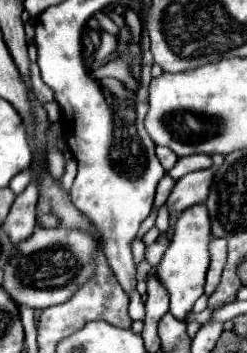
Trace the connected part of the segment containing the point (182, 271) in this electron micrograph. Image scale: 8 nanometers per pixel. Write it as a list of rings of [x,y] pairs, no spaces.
[[[194,205],[180,213],[180,217],[174,225],[172,241],[156,271],[160,281],[166,285],[168,293],[170,293],[170,313],[176,319],[184,319],[190,313],[194,301],[204,293],[206,271],[210,265],[210,251],[208,251],[210,237],[212,237],[210,235],[210,217],[208,217],[206,205]]]

